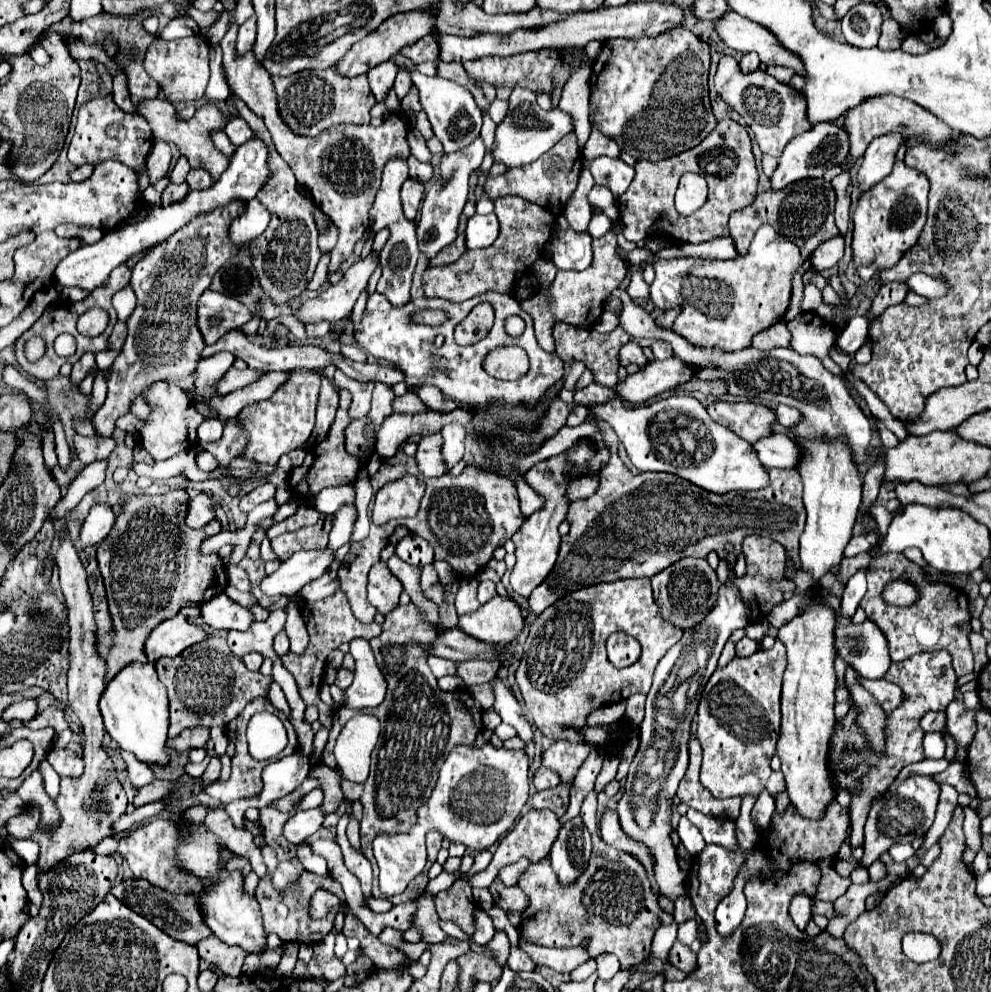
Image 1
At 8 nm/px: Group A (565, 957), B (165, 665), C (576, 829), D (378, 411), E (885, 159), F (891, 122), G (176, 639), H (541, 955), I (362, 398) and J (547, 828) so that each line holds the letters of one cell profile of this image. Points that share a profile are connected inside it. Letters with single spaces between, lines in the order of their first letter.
A H
B
C
D
E
F
G
I
J

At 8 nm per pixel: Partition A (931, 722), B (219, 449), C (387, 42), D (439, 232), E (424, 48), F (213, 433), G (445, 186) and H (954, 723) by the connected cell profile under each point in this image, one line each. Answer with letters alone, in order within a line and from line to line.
A
B
C
D G
E
F
H

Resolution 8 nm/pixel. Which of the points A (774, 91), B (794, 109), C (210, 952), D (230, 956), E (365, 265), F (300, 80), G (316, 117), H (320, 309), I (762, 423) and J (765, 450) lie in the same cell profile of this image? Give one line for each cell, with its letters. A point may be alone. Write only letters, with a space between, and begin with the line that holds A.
A B
C D
E H
F G
I
J

